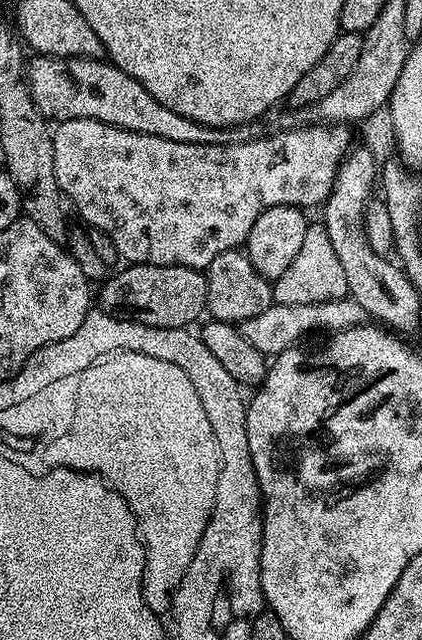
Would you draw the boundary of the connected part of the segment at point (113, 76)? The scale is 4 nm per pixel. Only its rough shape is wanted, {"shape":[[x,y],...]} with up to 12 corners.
{"shape":[[35,56],[48,120],[97,120],[177,144],[228,146],[258,125],[197,124],[103,58]]}

